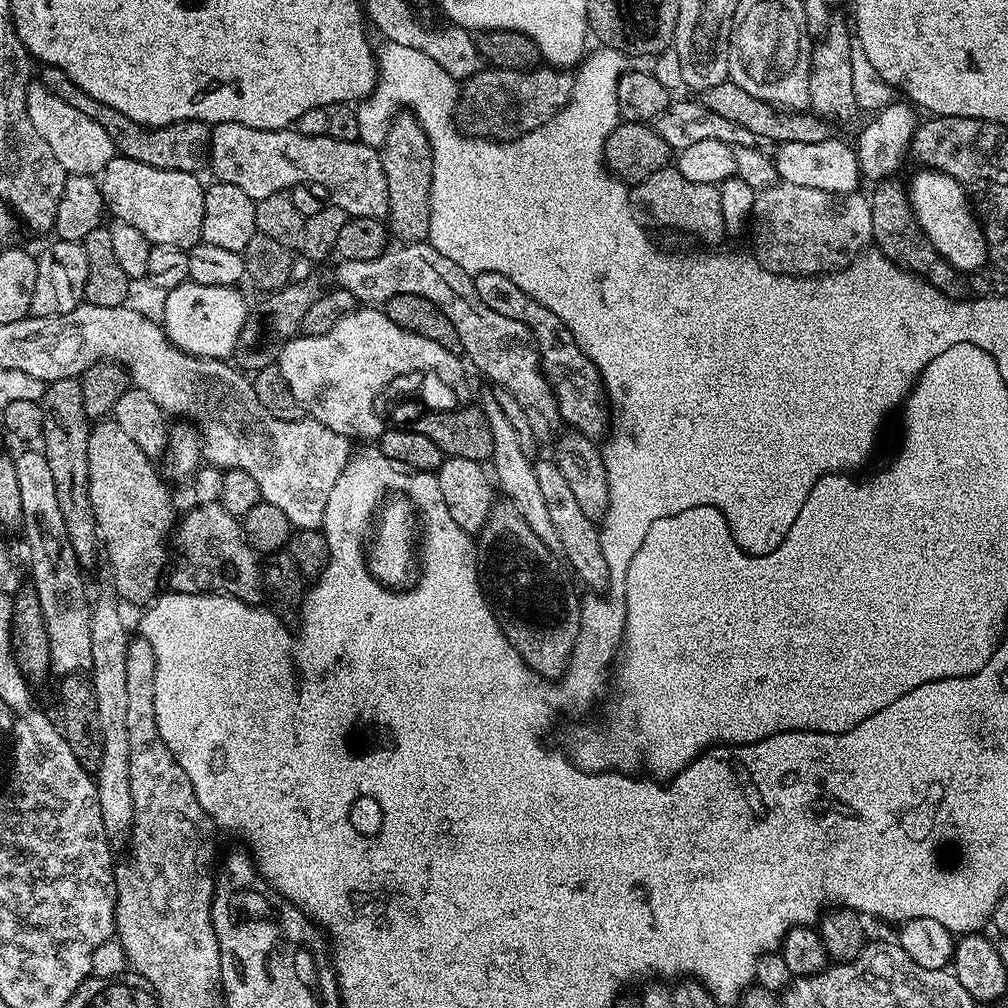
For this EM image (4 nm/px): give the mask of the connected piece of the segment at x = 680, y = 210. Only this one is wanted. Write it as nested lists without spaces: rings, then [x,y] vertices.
[[[679,167],[663,168],[650,174],[650,178],[631,185],[628,197],[636,220],[643,224],[645,229],[669,228],[672,232],[685,232],[688,236],[697,236],[708,244],[716,244],[726,236],[719,187],[714,184],[690,182],[682,176]]]

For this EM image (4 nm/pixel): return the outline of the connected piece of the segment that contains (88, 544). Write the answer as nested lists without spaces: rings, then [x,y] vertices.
[[[79,379],[51,381],[45,387],[39,406],[44,412],[42,451],[46,462],[50,462],[50,471],[54,474],[54,486],[58,486],[58,506],[62,506],[62,518],[70,534],[70,546],[74,546],[74,554],[80,559],[81,565],[88,566],[96,560],[98,533],[88,497],[90,421],[86,414],[86,406],[82,406],[82,386]]]

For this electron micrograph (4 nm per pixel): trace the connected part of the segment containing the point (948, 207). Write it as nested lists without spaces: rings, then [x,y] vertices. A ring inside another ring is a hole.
[[[920,170],[907,193],[918,226],[923,229],[924,237],[931,242],[934,250],[957,272],[979,273],[988,262],[988,243],[964,187],[944,172]]]

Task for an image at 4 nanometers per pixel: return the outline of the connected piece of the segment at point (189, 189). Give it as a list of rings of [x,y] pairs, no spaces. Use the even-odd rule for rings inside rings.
[[[117,154],[104,168],[99,181],[105,209],[115,219],[146,234],[151,245],[165,244],[187,250],[201,243],[205,185],[200,184],[198,177],[190,172],[146,166],[146,162],[134,162],[134,158]]]

